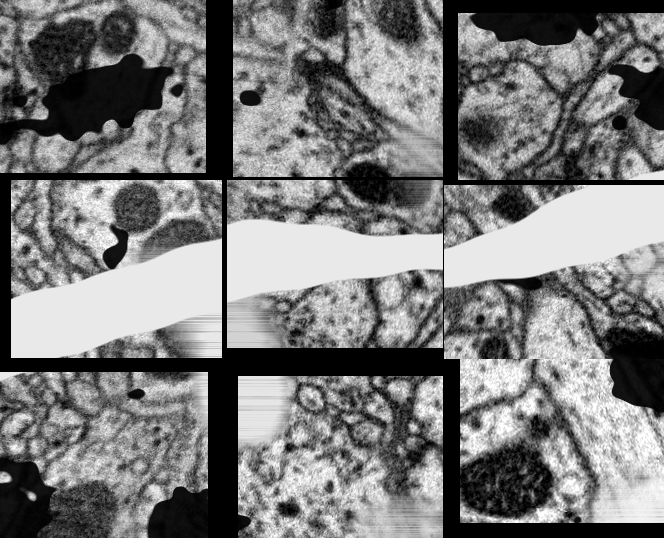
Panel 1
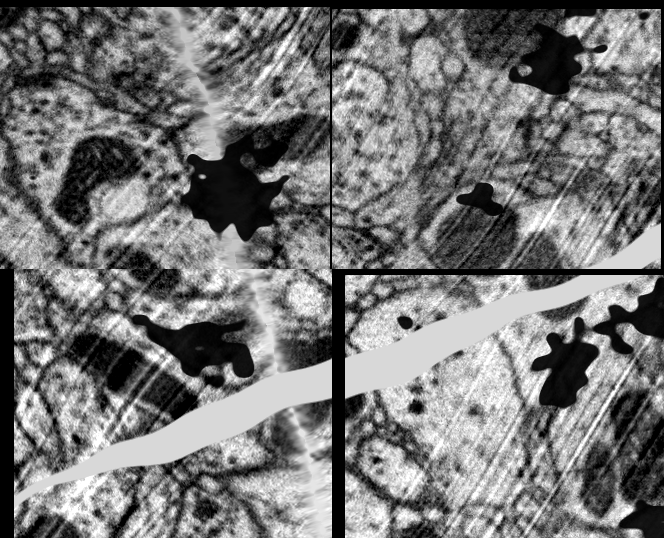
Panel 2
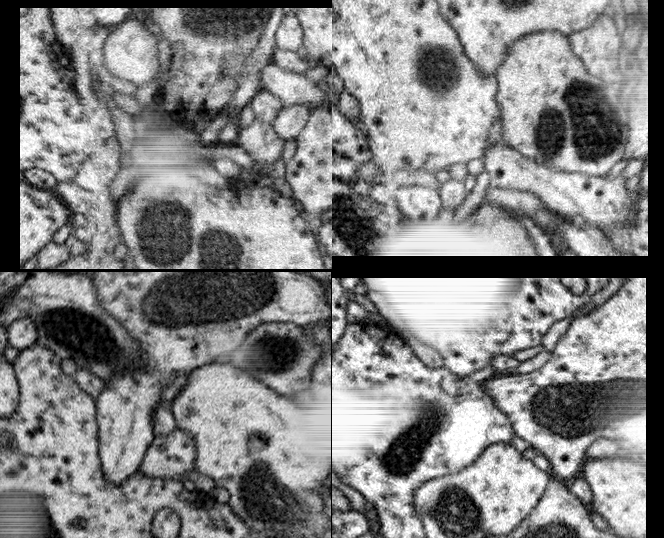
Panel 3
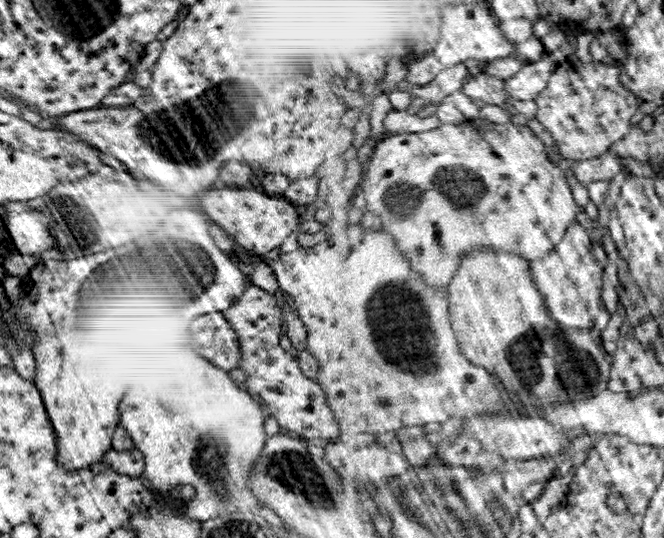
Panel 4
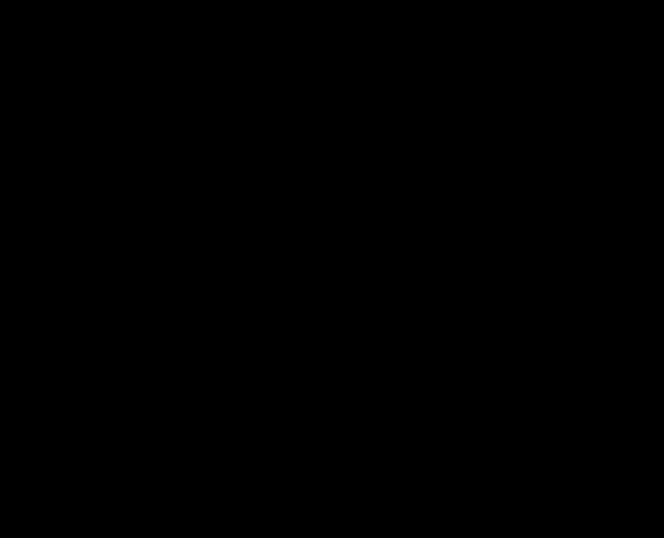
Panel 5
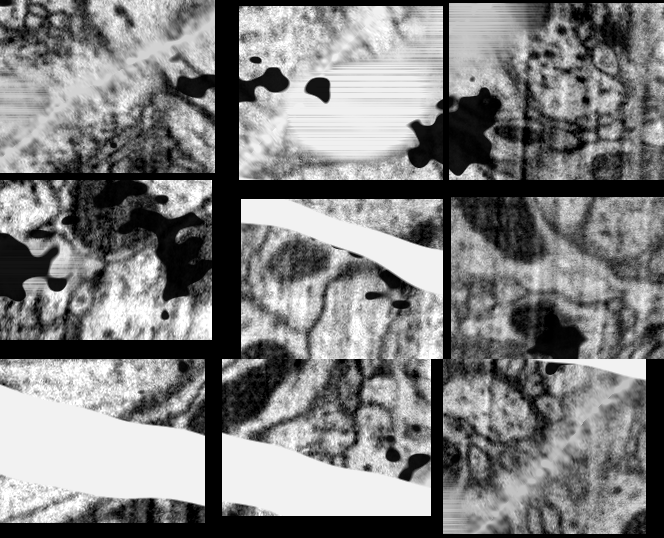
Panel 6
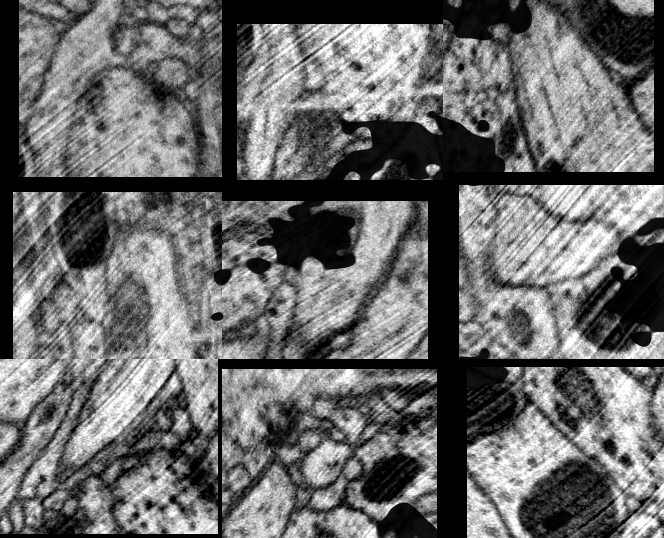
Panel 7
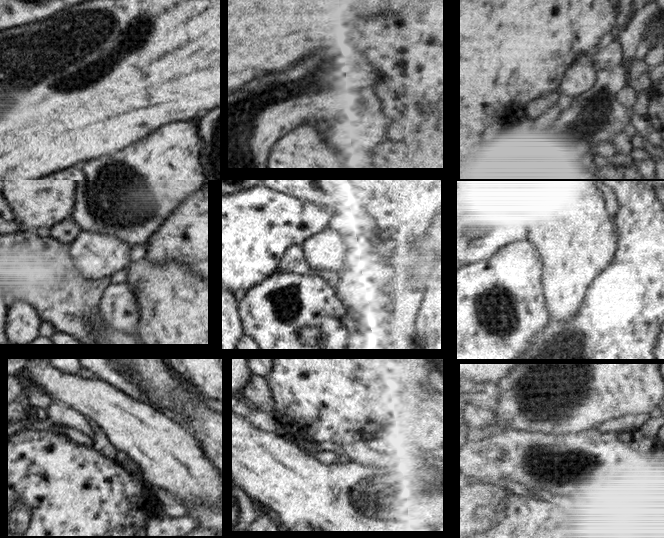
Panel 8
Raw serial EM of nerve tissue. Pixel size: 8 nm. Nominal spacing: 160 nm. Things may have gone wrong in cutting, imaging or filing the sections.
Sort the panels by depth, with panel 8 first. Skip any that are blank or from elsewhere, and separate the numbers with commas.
8, 7, 6, 4, 3, 2, 1

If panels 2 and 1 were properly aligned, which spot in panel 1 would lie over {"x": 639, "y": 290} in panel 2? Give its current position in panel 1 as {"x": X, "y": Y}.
{"x": 60, "y": 188}

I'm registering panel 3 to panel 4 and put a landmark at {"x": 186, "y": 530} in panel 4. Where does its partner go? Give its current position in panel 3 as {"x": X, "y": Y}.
{"x": 221, "y": 532}

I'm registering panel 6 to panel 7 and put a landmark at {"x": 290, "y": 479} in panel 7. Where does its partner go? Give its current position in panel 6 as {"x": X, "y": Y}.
{"x": 515, "y": 433}

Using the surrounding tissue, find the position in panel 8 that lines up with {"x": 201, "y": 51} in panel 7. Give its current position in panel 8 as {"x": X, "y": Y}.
{"x": 594, "y": 115}

